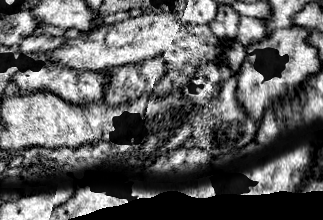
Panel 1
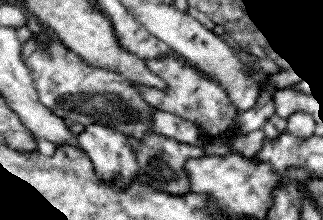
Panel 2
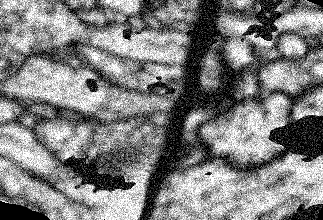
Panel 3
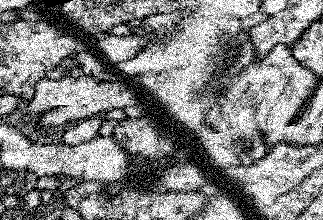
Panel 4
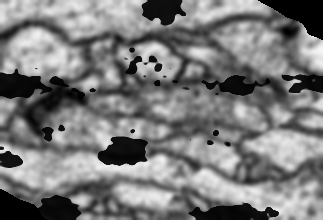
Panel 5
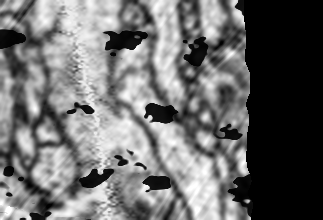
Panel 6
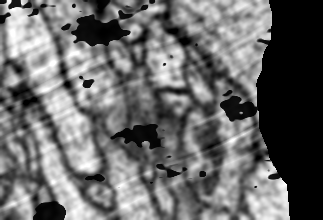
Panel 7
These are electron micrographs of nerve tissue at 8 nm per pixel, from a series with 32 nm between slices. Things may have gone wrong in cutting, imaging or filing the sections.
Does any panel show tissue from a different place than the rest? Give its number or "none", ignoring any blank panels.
none

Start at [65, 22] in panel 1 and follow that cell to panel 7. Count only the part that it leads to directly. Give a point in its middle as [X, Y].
[19, 210]

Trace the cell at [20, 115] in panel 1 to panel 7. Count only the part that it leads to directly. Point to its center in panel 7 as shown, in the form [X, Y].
[136, 205]

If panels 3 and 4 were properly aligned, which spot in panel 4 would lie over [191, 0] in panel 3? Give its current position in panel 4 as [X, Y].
[112, 0]

